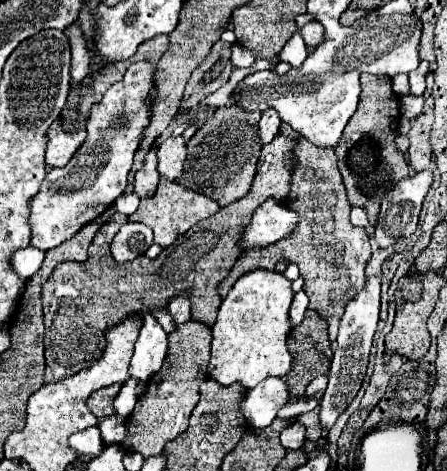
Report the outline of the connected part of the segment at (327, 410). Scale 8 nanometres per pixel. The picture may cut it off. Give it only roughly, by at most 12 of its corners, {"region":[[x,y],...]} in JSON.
{"region":[[381,278],[347,304],[319,420],[353,402],[379,322]]}

